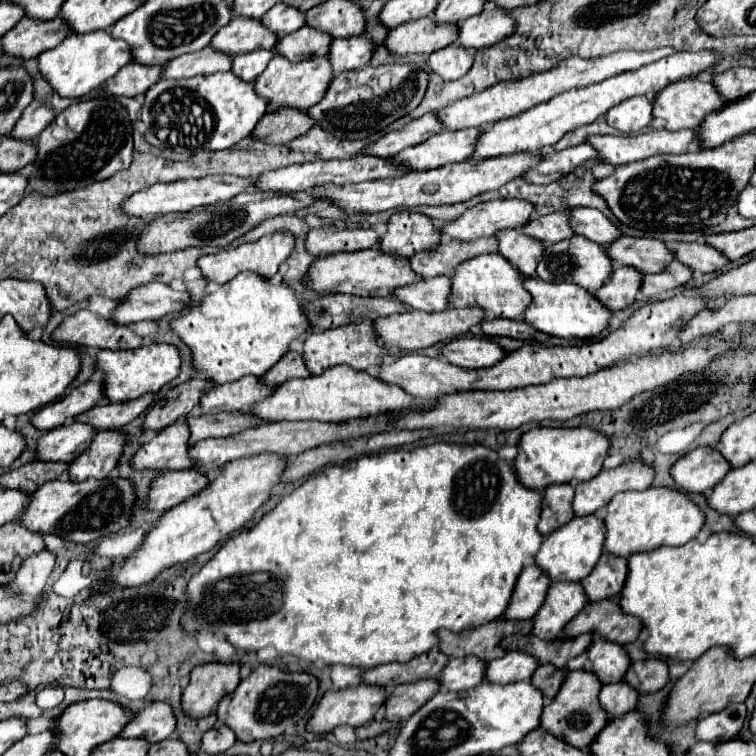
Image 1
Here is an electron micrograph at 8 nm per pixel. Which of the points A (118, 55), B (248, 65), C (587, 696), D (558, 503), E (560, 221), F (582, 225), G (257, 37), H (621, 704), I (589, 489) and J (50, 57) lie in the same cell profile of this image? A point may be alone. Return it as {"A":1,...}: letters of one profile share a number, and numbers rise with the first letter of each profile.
{"A":1,"B":2,"C":3,"D":4,"E":5,"F":6,"G":7,"H":8,"I":9,"J":1}

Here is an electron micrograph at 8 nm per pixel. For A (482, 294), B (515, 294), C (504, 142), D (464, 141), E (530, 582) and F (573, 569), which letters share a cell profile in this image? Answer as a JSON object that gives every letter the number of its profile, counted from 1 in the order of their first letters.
{"A":1,"B":1,"C":2,"D":3,"E":4,"F":5}

